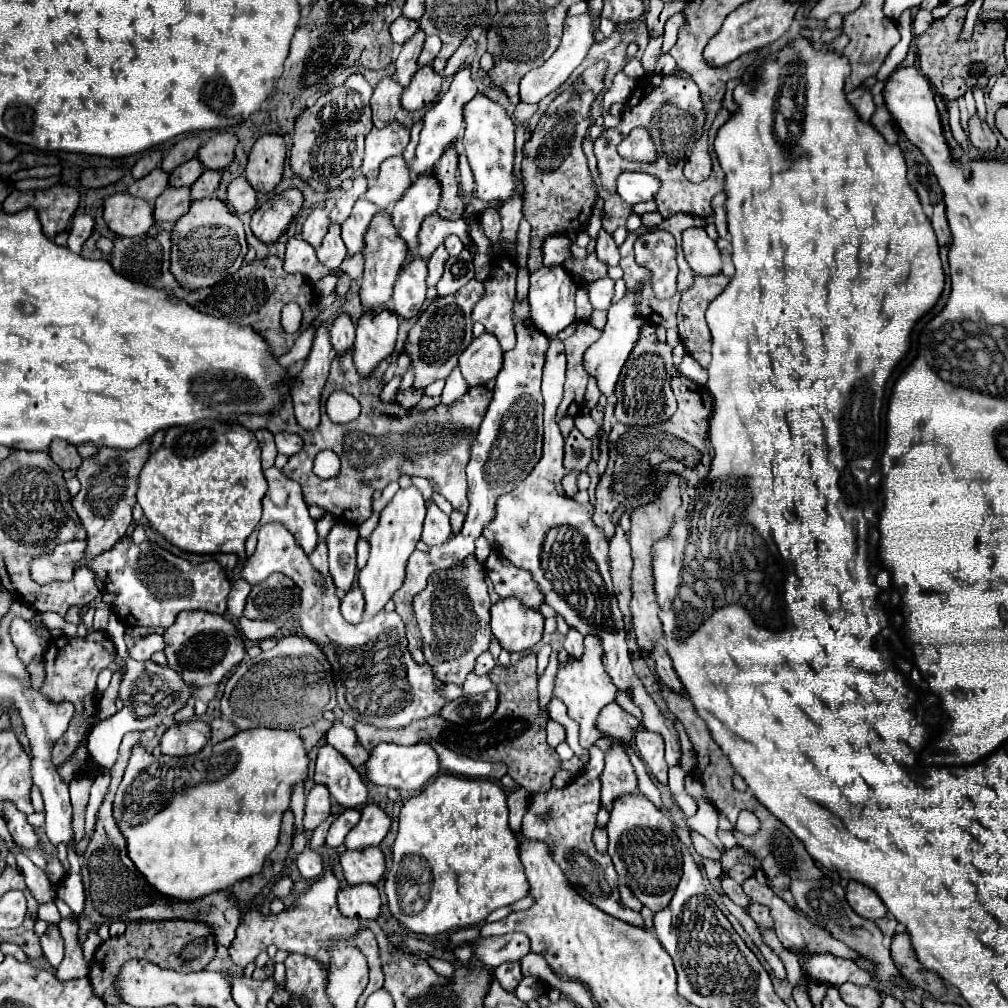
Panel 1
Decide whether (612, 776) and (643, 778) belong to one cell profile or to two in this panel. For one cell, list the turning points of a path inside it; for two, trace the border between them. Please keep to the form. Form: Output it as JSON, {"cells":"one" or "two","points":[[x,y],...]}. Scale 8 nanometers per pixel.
{"cells":"two","points":[[624,745],[624,750],[626,751],[638,778],[638,792]]}

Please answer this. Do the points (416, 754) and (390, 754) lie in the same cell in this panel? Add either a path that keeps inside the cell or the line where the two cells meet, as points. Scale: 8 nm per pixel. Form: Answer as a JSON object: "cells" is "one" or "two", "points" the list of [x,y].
{"cells":"one","points":[[403,753]]}

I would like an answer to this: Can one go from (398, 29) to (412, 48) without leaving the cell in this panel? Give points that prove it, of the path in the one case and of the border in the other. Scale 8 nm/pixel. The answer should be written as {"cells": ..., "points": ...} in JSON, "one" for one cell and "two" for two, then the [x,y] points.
{"cells":"two","points":[[402,46],[407,41],[409,41],[409,39],[411,39],[411,37],[413,37],[413,35],[415,35],[415,33],[419,30]]}

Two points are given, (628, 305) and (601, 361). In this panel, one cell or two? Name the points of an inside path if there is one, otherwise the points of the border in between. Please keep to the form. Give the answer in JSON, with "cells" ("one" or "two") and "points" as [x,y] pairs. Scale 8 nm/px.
{"cells":"one","points":[[620,333]]}

